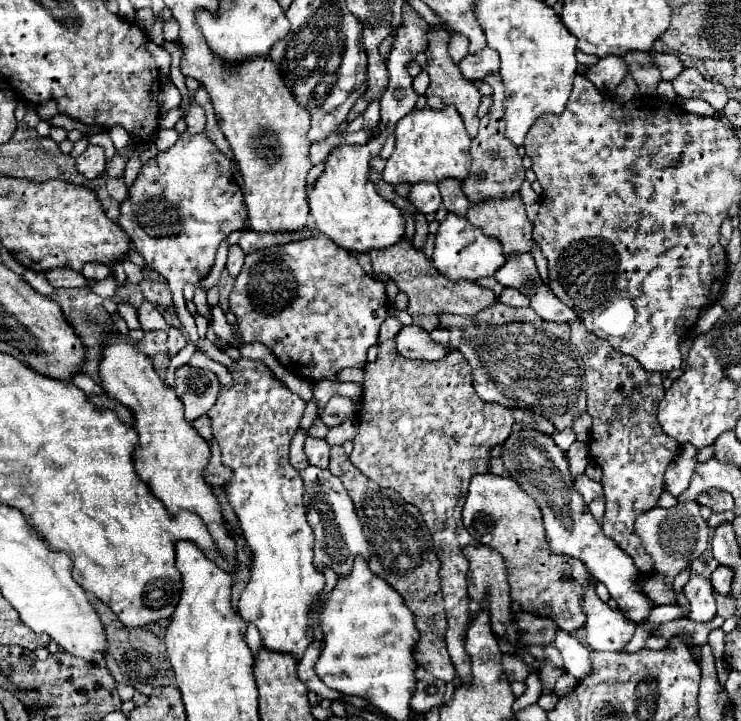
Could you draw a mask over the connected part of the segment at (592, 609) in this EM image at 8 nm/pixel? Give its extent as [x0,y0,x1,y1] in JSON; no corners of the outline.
[582,582,634,652]

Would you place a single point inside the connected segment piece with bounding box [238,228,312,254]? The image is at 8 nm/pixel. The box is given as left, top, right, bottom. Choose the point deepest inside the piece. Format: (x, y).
(249, 241)

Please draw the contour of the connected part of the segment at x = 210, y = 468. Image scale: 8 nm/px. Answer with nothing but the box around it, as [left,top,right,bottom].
[204,438,232,486]

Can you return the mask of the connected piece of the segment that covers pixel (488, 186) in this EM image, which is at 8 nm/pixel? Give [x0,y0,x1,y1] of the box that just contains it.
[462,74,524,204]

